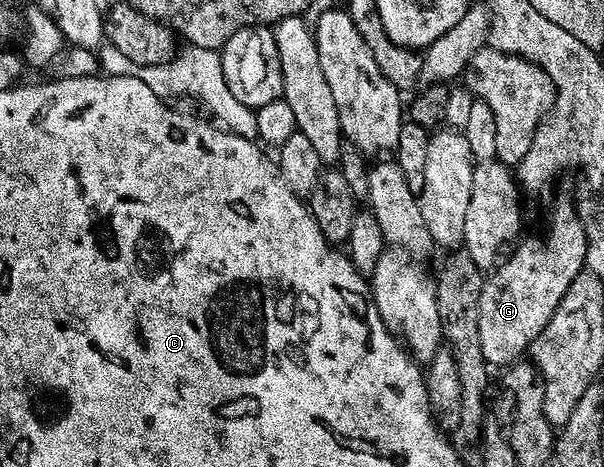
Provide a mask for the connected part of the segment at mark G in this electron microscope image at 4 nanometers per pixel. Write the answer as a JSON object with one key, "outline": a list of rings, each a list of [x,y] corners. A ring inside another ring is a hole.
{"outline":[[[562,199],[555,205],[547,239],[524,239],[513,248],[510,259],[503,258],[482,284],[480,353],[484,353],[487,364],[494,369],[505,369],[529,352],[532,341],[548,325],[556,305],[568,293],[568,285],[584,270],[586,234],[571,200],[569,203]]]}

